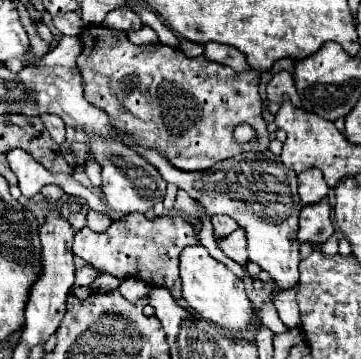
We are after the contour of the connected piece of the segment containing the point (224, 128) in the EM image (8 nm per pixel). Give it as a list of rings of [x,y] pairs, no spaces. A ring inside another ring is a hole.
[[[89,26],[81,34],[83,52],[77,58],[77,66],[83,76],[85,100],[109,116],[109,124],[123,134],[137,140],[137,146],[157,150],[175,168],[185,172],[203,172],[213,164],[233,158],[241,152],[263,152],[269,148],[267,122],[261,118],[261,96],[259,96],[259,72],[235,72],[233,68],[211,64],[203,56],[187,58],[179,48],[167,44],[137,46],[127,40],[127,34],[103,26]],[[239,124],[249,124],[257,132],[257,140],[239,144],[233,138],[233,130]]]

